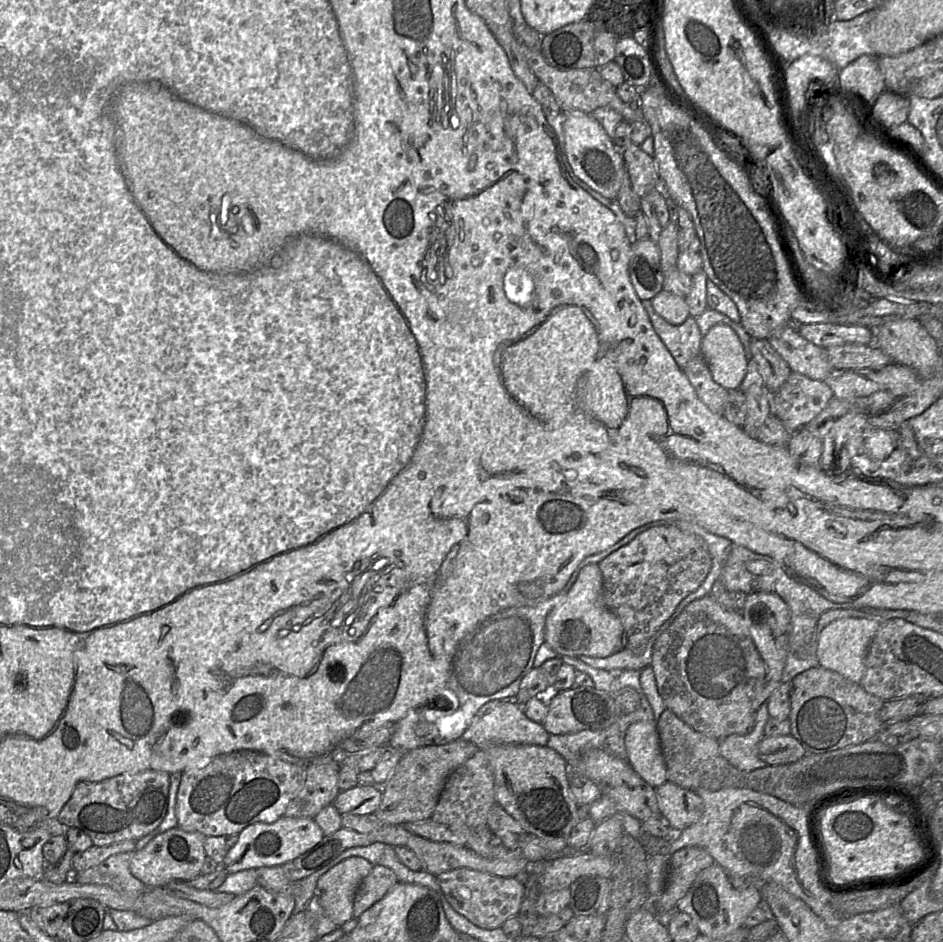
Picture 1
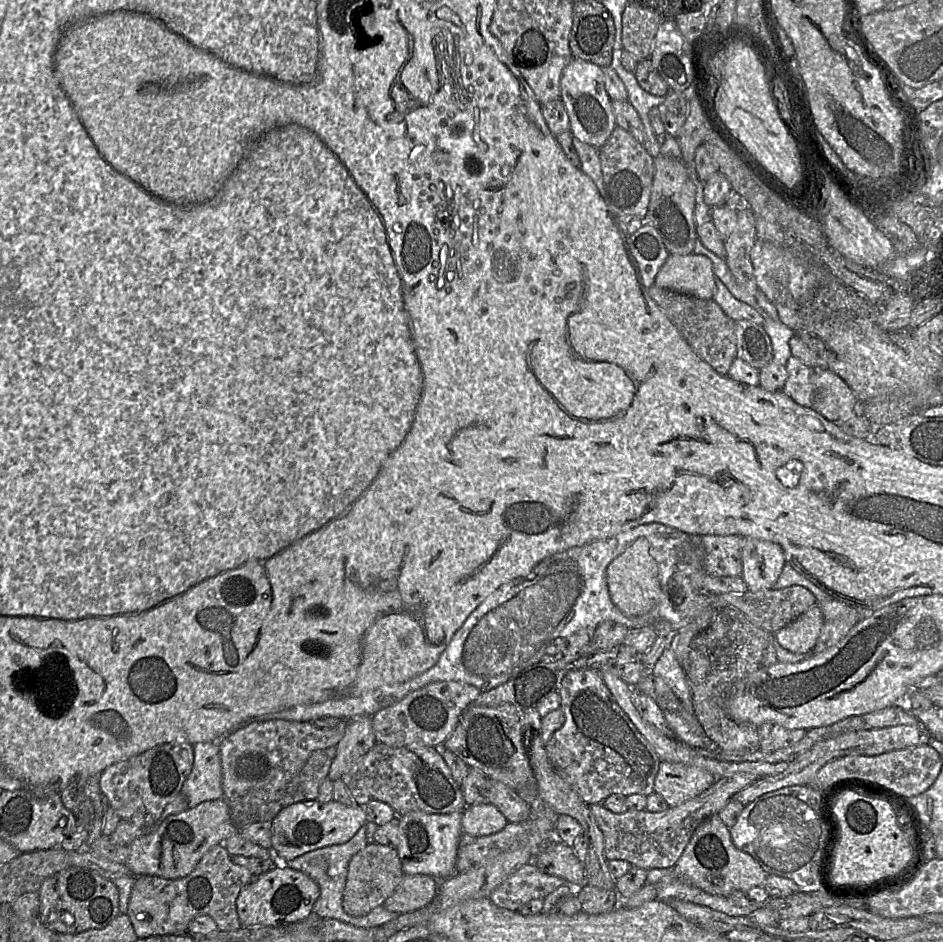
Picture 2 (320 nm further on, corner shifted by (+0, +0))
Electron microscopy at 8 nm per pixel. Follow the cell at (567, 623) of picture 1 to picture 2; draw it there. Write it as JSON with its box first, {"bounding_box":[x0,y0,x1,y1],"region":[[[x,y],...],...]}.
{"bounding_box":[606,537,662,616],"region":[[[644,537],[635,540],[608,565],[606,579],[612,602],[627,616],[640,616],[650,612],[660,599],[662,589],[658,565],[651,555],[650,543]]]}

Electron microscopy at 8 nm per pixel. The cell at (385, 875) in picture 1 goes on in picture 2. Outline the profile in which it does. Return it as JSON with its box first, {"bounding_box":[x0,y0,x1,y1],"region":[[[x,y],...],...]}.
{"bounding_box":[342,844,404,917],"region":[[[368,844],[351,859],[343,890],[342,906],[344,911],[355,917],[368,914],[381,906],[398,888],[404,877],[396,848],[381,844]]]}

